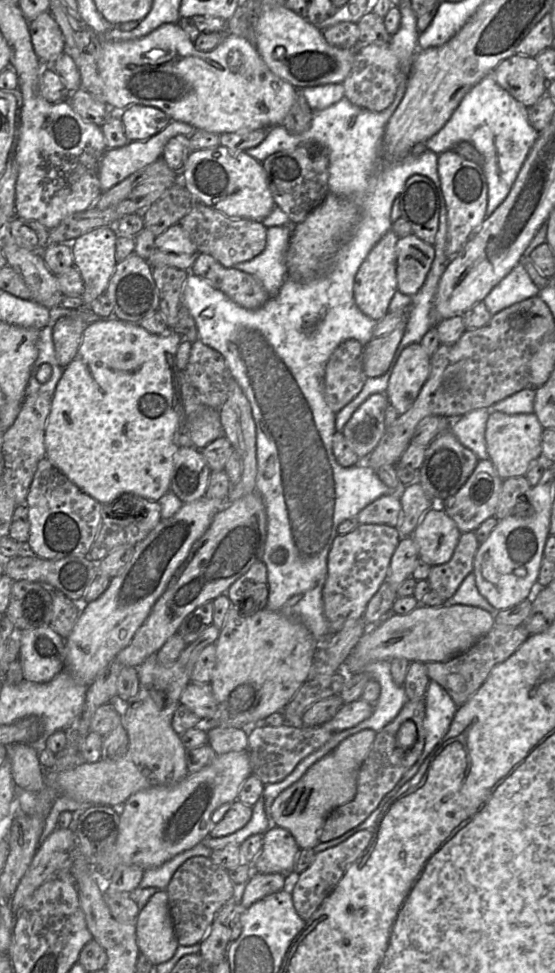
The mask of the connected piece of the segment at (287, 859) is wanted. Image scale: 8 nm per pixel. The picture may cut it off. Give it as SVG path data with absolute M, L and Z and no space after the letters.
M271 825L263 834L263 846L252 864L253 872L289 875L299 851L295 838L287 829Z

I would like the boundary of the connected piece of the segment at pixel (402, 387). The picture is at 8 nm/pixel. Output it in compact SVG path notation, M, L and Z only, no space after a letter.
M421 343L408 345L400 354L388 381L386 396L399 415L417 399L431 370L431 357Z

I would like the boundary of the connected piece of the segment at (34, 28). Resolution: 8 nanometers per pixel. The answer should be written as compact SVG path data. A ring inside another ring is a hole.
M49 12L31 20L29 30L34 51L44 65L52 64L65 52L63 33Z

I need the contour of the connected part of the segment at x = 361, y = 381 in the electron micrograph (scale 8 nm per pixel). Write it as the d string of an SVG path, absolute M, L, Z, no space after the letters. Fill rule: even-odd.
M347 339L336 347L327 362L324 396L335 414L360 393L367 380L363 351L364 346L359 341Z

